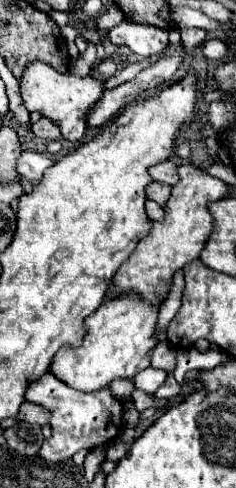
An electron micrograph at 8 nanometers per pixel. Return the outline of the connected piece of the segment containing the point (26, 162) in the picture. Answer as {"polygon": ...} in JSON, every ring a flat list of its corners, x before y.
{"polygon":[[23,151,19,161,17,161,17,171,21,177,33,181,33,185,37,185,43,177,43,171,47,167,53,165,53,159,49,159,43,153,35,153,35,151]]}

